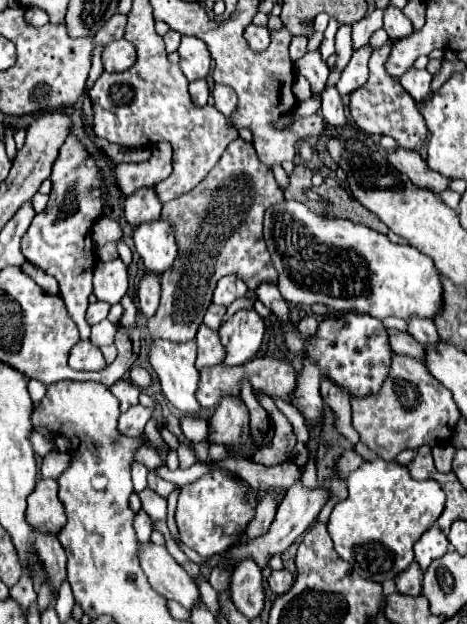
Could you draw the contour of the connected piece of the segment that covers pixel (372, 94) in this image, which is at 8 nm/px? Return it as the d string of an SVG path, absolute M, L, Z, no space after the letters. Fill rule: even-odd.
M391 38L381 48L373 50L371 60L369 60L369 70L371 70L369 82L351 94L349 112L351 112L351 118L355 120L355 124L361 130L365 130L369 134L381 134L381 136L389 134L399 142L401 148L421 150L423 144L425 144L425 138L427 138L425 120L423 120L415 100L411 98L411 94L405 92L405 88L399 84L399 80L389 76L389 72L385 70L385 62L391 54L393 42L397 42L397 40Z

